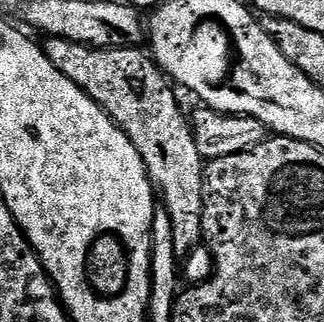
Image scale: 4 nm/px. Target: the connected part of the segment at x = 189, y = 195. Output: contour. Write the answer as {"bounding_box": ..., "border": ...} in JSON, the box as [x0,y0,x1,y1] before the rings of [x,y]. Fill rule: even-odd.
{"bounding_box":[44,40,206,258],"border":[[[66,40],[44,41],[47,58],[75,86],[83,89],[131,138],[145,163],[160,203],[171,214],[175,254],[185,258],[202,243],[203,186],[206,161],[202,160],[187,116],[181,113],[174,85],[157,66],[148,51],[141,48],[89,48]]]}

